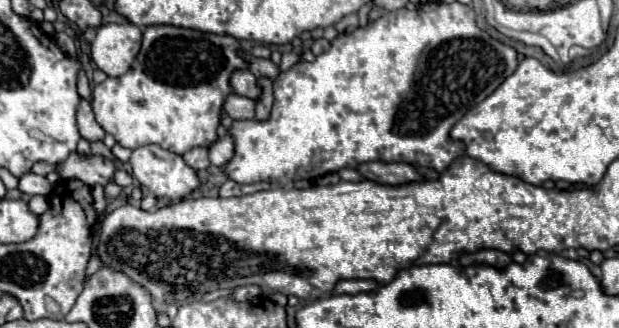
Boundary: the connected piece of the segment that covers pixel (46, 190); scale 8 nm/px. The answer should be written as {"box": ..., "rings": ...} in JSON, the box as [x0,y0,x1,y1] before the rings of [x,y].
{"box":[19,173,51,195],"rings":[[[25,173],[19,179],[19,191],[27,193],[27,195],[49,195],[51,193],[51,183],[35,173]]]}

